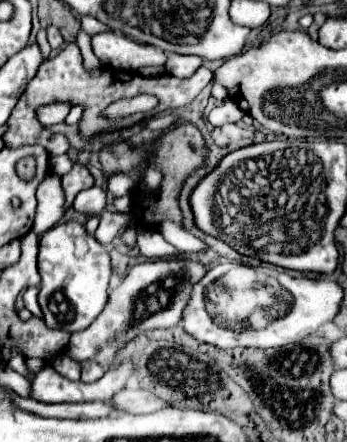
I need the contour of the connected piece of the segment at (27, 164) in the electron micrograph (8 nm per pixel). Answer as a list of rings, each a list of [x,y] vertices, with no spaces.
[[[30,157],[20,159],[16,165],[16,171],[22,179],[32,179],[34,177],[34,159],[30,159]]]

